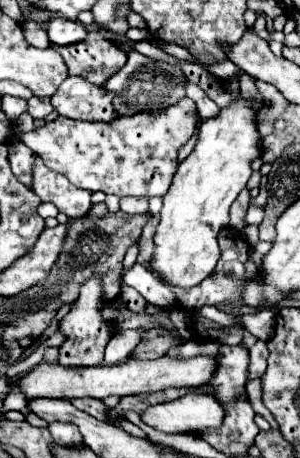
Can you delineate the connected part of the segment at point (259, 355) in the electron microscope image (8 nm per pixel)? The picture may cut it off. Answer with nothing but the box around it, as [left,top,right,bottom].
[248,341,266,379]

